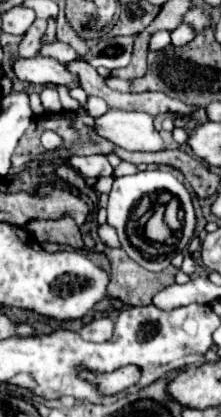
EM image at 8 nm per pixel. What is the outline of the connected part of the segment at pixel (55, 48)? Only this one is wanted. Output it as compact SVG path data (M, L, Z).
M52 41L50 45L42 47L42 49L40 49L40 55L52 57L52 59L56 59L56 61L60 61L60 63L70 63L70 61L78 59L76 51L74 51L70 45L60 43L60 41Z

